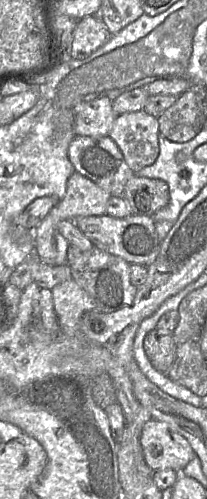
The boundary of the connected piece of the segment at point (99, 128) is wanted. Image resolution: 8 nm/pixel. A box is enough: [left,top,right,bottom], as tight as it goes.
[75,97,116,136]

